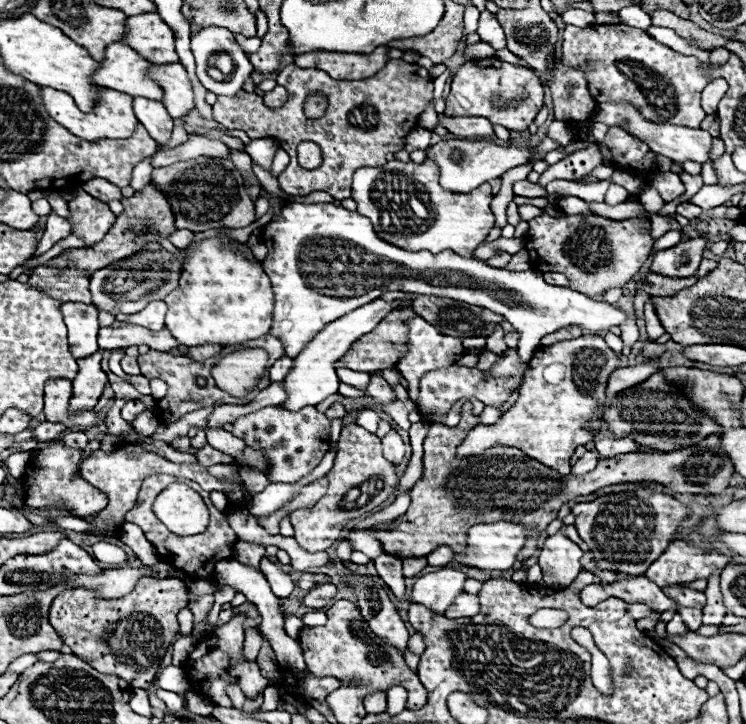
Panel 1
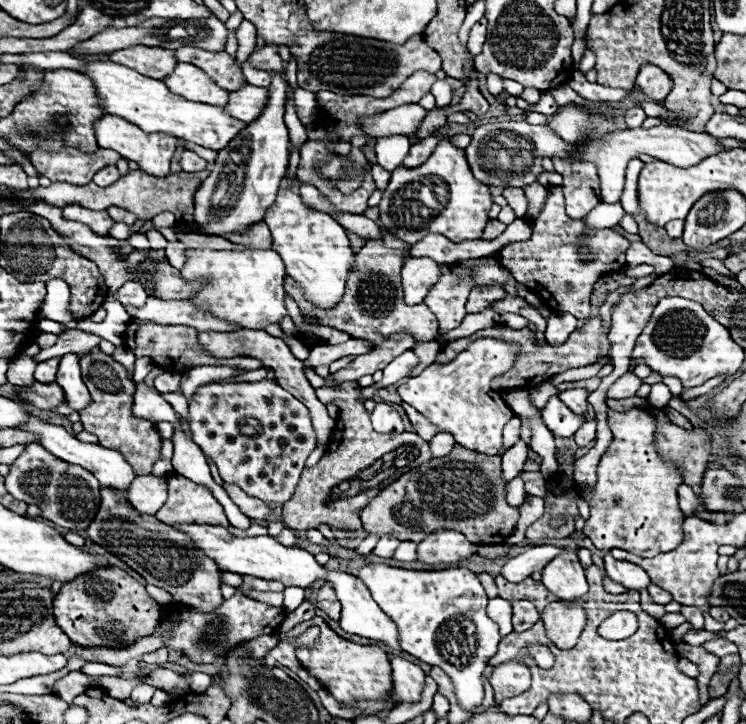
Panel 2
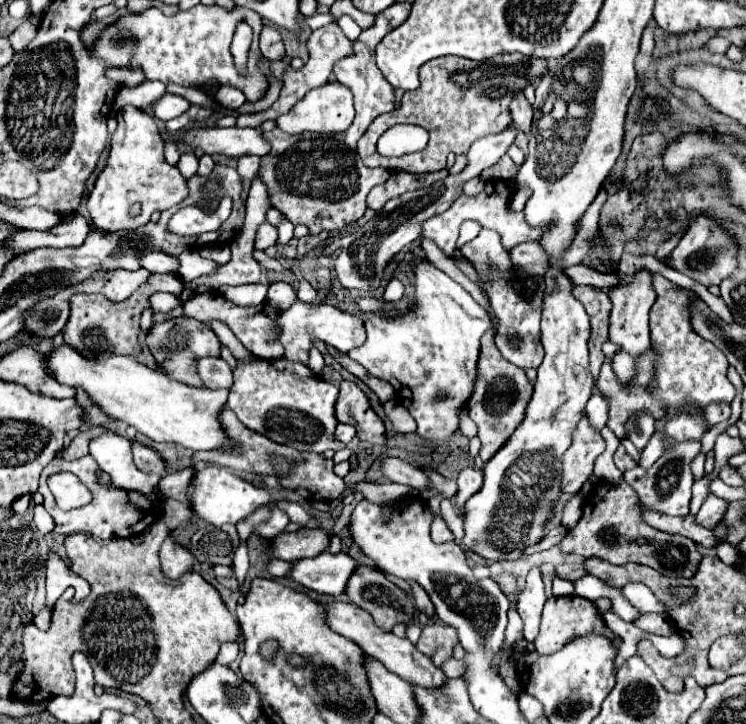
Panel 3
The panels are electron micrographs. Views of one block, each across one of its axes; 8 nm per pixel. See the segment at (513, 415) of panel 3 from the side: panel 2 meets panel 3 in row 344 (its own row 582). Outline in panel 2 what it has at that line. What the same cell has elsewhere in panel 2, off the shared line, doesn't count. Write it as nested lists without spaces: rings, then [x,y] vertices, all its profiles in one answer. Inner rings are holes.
[[[478,572],[478,580],[482,582],[482,586],[484,586],[484,590],[486,590],[488,598],[496,598],[496,596],[498,596],[496,582],[494,582],[494,578],[492,578],[490,574],[486,574],[486,572]]]

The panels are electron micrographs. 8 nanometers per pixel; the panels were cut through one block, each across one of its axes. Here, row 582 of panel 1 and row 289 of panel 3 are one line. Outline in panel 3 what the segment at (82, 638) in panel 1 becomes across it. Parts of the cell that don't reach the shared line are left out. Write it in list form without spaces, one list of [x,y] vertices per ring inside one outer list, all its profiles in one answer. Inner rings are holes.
[[[152,274],[146,284],[142,284],[134,296],[112,302],[100,294],[74,294],[70,296],[70,318],[62,330],[62,338],[68,346],[76,348],[80,354],[94,356],[98,352],[112,352],[112,354],[140,354],[140,316],[144,310],[152,310],[150,296],[156,292],[170,292],[180,298],[184,290],[184,282],[178,274]]]

